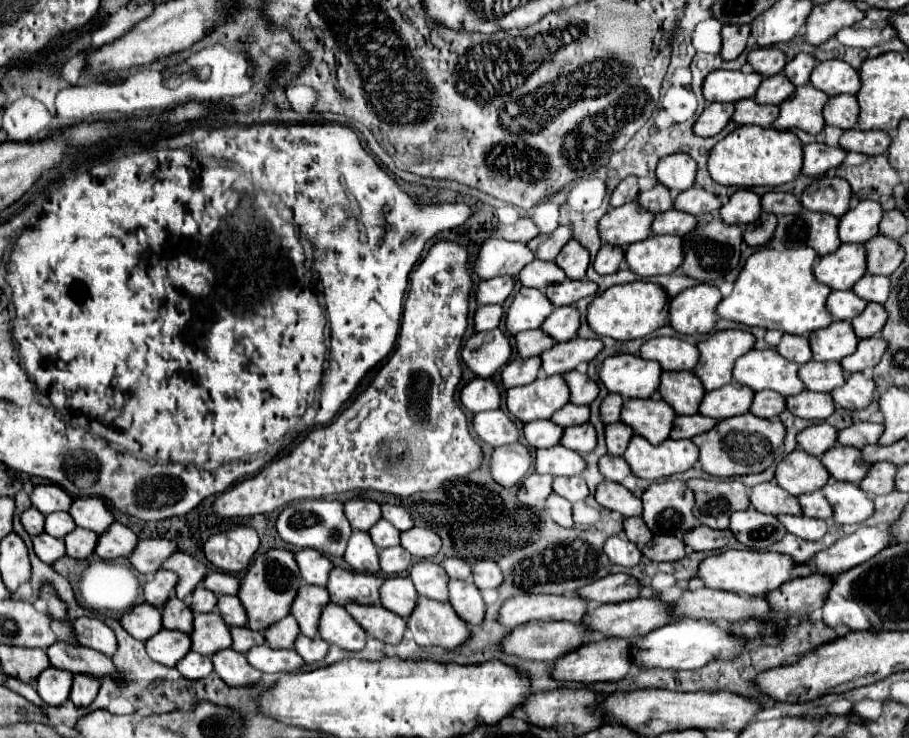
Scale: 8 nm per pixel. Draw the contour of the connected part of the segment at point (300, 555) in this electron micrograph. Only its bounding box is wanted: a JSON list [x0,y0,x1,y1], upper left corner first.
[295,548,333,586]

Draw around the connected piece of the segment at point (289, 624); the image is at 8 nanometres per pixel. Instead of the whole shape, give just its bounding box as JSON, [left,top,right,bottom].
[265,614,301,648]

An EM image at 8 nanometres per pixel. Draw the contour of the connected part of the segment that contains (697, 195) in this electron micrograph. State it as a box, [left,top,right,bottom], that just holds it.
[673,186,721,216]

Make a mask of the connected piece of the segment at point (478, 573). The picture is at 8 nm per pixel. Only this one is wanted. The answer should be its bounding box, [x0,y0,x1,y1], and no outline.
[473,560,503,590]

